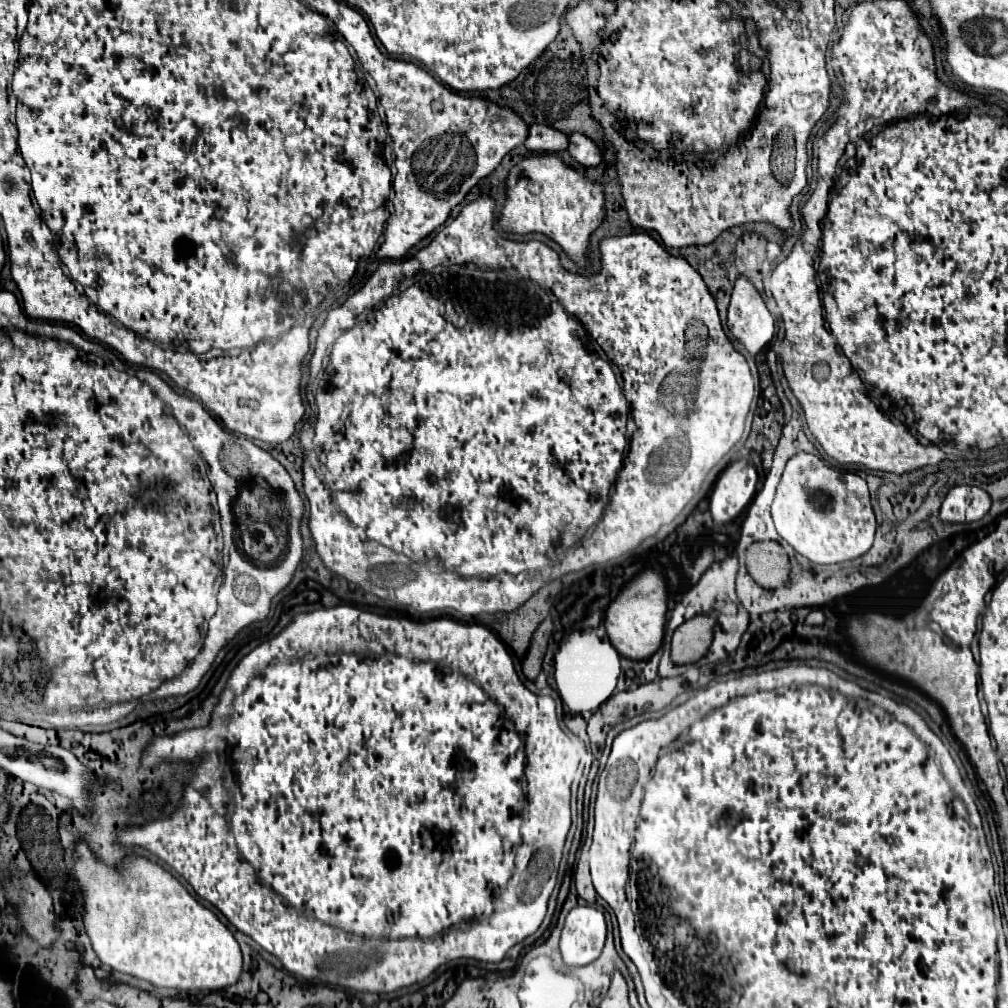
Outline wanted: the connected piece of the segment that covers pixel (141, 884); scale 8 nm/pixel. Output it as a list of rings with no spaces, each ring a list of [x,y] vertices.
[[[79,840],[73,876],[83,896],[83,926],[99,960],[115,972],[149,980],[153,986],[177,990],[221,990],[241,976],[241,950],[233,934],[219,918],[199,904],[177,878],[143,856],[127,856],[121,866],[107,866],[97,860],[87,840]]]

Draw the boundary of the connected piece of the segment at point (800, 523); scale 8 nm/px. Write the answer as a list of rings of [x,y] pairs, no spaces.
[[[799,452],[789,458],[771,504],[775,528],[795,552],[815,564],[837,564],[863,556],[875,536],[875,514],[867,482],[845,470],[829,468],[815,454]]]

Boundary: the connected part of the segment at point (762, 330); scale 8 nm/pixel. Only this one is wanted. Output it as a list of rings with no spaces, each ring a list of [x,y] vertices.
[[[739,276],[733,286],[727,322],[733,338],[755,356],[773,338],[773,324],[775,318],[767,310],[757,288],[745,276]]]

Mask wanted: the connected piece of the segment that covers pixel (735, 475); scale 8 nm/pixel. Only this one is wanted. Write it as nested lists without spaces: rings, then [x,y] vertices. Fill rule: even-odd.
[[[747,460],[733,462],[717,480],[711,494],[711,516],[715,522],[731,522],[753,498],[757,470]]]

